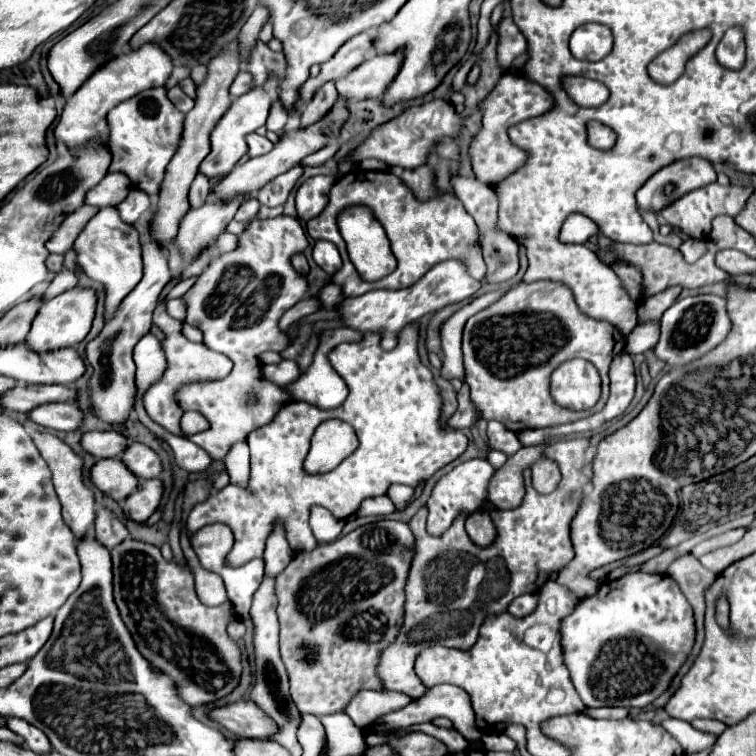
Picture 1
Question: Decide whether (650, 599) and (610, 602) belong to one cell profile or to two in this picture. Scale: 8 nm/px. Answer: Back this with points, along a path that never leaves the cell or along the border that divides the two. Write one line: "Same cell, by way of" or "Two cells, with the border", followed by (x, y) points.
Same cell, by way of (637, 597), (629, 602)

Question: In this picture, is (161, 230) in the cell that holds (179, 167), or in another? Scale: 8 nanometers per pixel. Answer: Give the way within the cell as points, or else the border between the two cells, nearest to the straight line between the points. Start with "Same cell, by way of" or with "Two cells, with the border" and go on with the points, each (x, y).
Same cell, by way of (176, 199)

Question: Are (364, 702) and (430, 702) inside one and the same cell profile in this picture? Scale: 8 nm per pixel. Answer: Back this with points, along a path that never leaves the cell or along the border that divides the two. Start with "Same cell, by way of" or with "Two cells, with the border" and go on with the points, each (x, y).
Two cells, with the border (370, 730), (373, 721), (376, 721), (380, 716), (385, 716), (390, 712), (395, 712), (396, 710), (401, 710), (402, 708), (405, 708), (413, 699)

